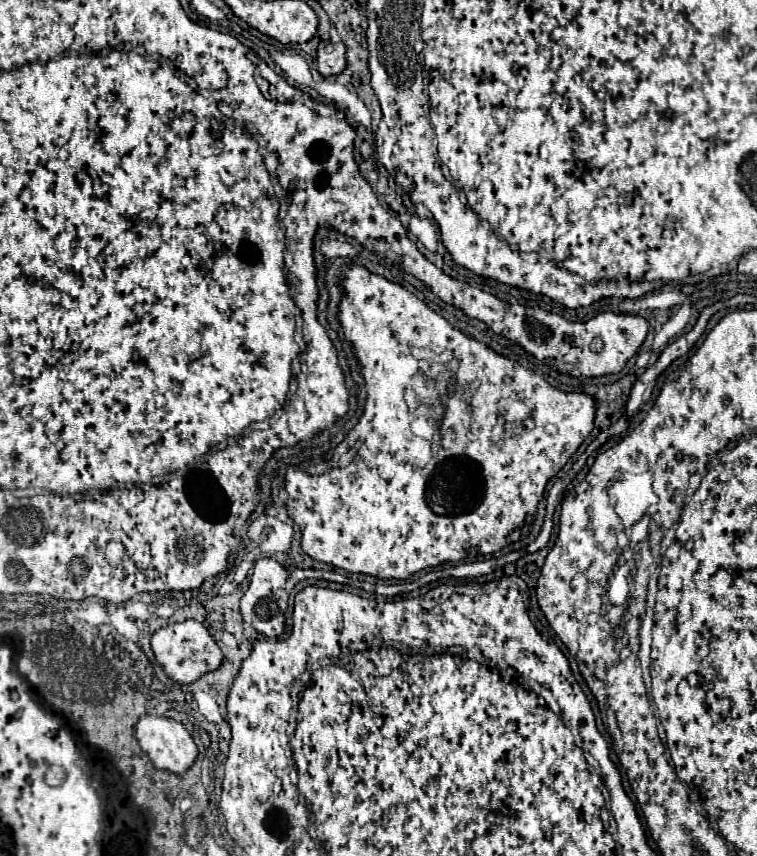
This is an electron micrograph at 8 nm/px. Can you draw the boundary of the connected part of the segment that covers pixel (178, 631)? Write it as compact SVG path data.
M185 620L181 624L171 624L157 630L151 636L151 650L167 678L177 684L191 684L202 675L217 670L219 664L223 662L223 654L217 642L209 634L209 630L197 620Z

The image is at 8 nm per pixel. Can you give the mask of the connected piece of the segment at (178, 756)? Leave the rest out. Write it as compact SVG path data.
M143 716L139 718L135 726L135 736L141 746L141 750L151 758L155 768L165 768L175 774L183 774L197 758L197 746L191 738L191 734L183 728L181 722L163 718L163 716Z

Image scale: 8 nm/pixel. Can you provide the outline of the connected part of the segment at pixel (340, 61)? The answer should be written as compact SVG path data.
M323 40L317 48L317 70L321 76L337 76L345 70L345 44Z

